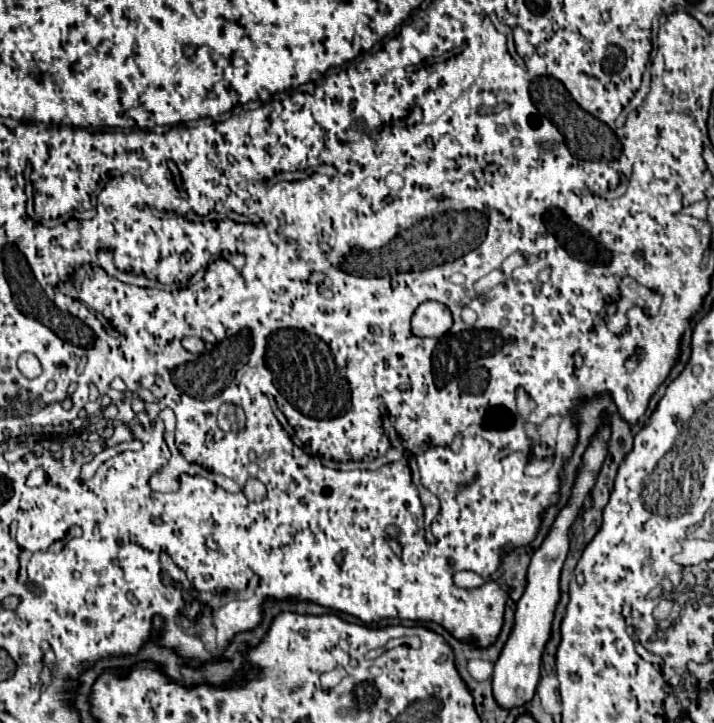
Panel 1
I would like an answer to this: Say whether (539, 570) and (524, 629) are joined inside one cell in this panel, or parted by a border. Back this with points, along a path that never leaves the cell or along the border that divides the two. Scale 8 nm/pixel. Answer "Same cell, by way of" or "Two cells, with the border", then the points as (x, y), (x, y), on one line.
Same cell, by way of (525, 628)

